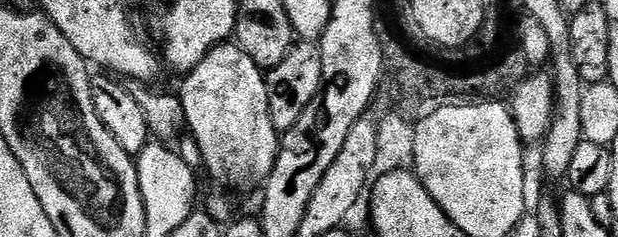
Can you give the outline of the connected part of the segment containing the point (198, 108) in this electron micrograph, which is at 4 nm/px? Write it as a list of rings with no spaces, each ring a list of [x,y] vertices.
[[[223,43],[208,54],[192,72],[185,74],[180,90],[186,129],[198,145],[206,173],[226,189],[246,189],[249,185],[261,186],[272,171],[278,154],[280,134],[275,129],[268,111],[266,73],[236,43]]]

